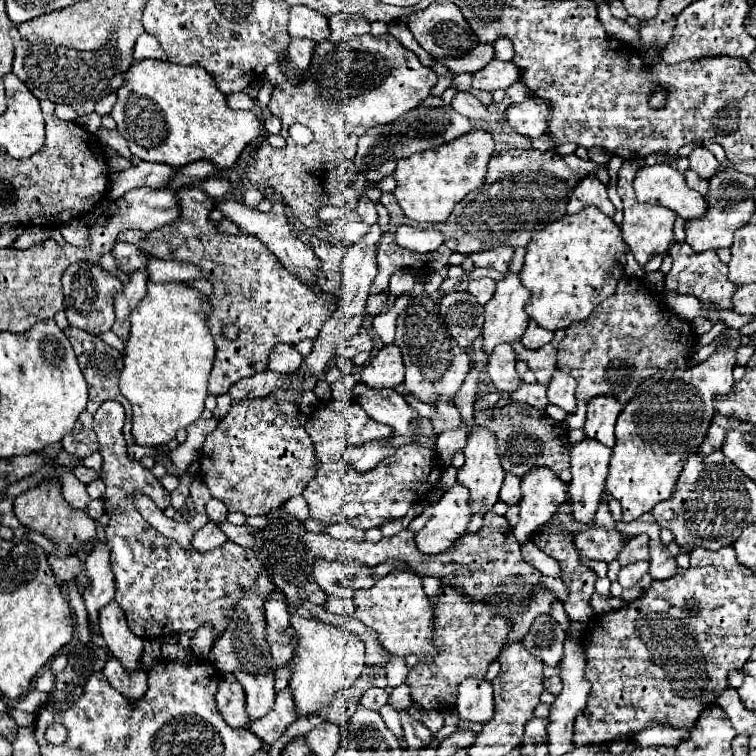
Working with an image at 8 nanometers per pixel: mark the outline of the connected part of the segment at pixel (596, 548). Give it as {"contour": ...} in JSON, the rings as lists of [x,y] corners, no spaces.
{"contour":[[[593,528],[575,534],[575,546],[581,554],[589,556],[591,560],[611,562],[619,556],[621,548],[627,544],[627,536],[613,528]]]}

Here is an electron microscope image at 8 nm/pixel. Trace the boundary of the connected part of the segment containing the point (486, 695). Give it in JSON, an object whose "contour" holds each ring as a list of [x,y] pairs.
{"contour":[[[465,680],[459,686],[455,710],[461,720],[487,724],[493,718],[493,690],[487,680]]]}

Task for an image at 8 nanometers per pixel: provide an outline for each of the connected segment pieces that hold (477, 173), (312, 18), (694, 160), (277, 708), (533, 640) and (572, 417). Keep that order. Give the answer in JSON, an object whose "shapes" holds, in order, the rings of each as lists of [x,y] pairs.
{"shapes":[[[[473,130],[439,148],[431,148],[399,160],[395,170],[397,188],[393,194],[403,214],[417,222],[445,222],[453,206],[483,184],[487,162],[493,156],[493,146],[495,142],[489,132]]],[[[293,6],[289,12],[289,36],[321,42],[329,38],[329,22],[323,14],[307,6]]],[[[695,148],[689,154],[689,164],[691,164],[691,170],[701,174],[703,178],[711,178],[711,170],[715,170],[715,166],[719,166],[715,156],[707,148]]],[[[285,688],[285,690],[277,692],[273,708],[263,718],[253,720],[249,730],[263,744],[271,746],[273,742],[277,742],[281,738],[281,734],[287,730],[287,726],[293,724],[295,720],[297,720],[297,712],[295,712],[293,694],[291,694],[291,688]]],[[[551,614],[537,616],[531,632],[523,638],[523,644],[533,656],[539,656],[547,666],[557,666],[563,656],[563,636],[547,628],[547,622],[543,624],[543,620],[555,620],[555,618]]],[[[577,402],[577,414],[569,414],[565,418],[565,424],[567,428],[583,428],[583,422],[585,422],[585,404]]]]}

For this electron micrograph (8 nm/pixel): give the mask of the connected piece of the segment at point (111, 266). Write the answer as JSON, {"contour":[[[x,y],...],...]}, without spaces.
{"contour":[[[108,252],[101,257],[99,265],[111,274],[119,277],[122,282],[125,283],[129,280],[129,275],[121,272],[121,270],[117,268],[116,260],[113,258],[111,252]]]}

